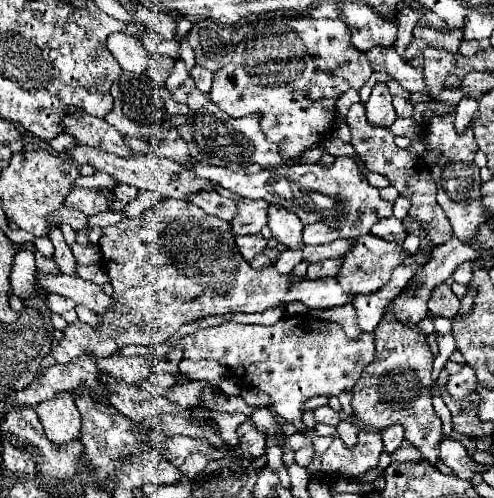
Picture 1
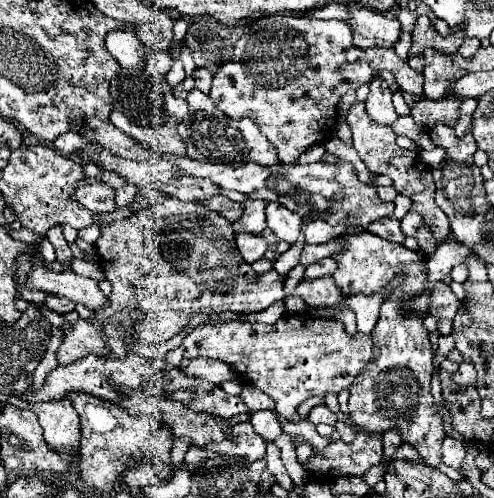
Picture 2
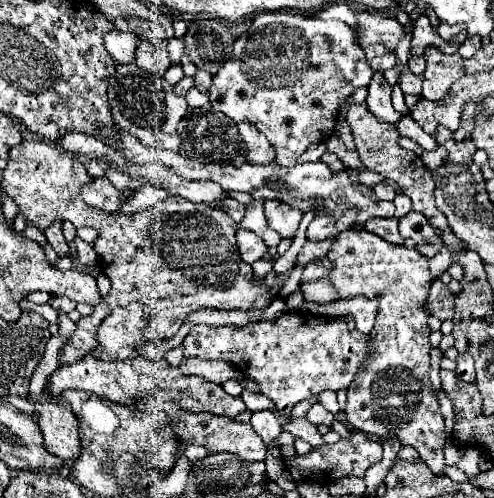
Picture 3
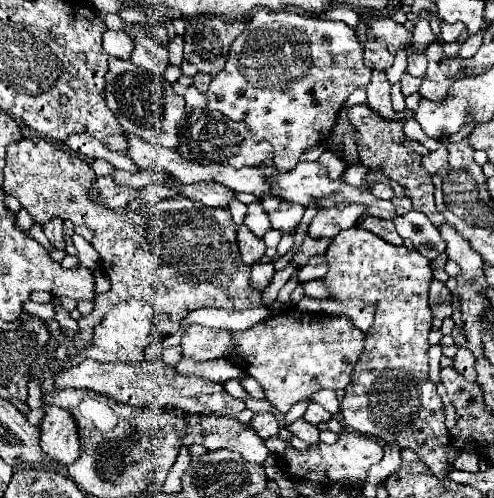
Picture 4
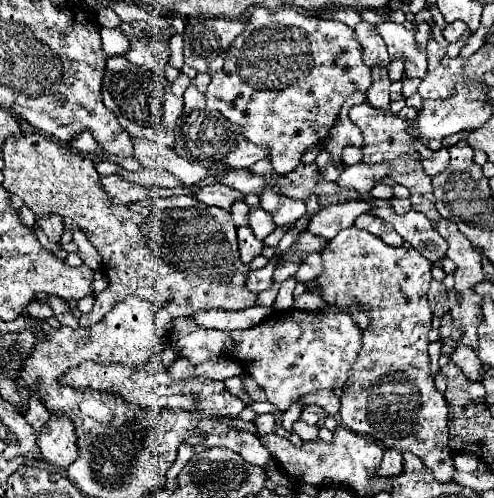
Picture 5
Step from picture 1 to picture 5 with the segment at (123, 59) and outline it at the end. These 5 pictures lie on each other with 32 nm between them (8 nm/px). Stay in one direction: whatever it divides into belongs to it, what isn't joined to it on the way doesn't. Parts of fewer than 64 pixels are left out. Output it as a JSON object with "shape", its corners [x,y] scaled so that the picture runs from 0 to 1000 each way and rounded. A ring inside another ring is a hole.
{"shape":[[[206,56],[202,72],[206,72],[206,96],[219,112],[255,112],[255,104],[263,100],[263,84],[255,68],[243,60]]]}

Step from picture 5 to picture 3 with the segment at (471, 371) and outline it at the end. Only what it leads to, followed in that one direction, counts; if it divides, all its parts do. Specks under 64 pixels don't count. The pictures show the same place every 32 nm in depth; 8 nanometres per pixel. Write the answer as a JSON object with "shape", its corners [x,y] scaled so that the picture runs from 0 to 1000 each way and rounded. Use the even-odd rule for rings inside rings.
{"shape":[[[931,711],[931,719],[927,719],[927,739],[923,739],[923,751],[927,751],[927,759],[935,763],[935,767],[964,767],[964,747],[960,747],[960,731],[955,731],[955,719],[951,715],[939,715],[939,711]]]}

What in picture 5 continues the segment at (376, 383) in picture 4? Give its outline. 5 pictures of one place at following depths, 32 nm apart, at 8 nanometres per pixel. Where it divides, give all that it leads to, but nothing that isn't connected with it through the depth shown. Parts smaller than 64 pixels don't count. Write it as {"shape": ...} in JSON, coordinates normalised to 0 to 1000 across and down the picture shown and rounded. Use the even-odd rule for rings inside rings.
{"shape":[[[704,458],[692,462],[672,486],[664,486],[652,506],[656,518],[656,550],[644,554],[648,574],[656,574],[656,602],[680,610],[684,618],[704,618],[713,610],[733,610],[745,618],[753,639],[745,663],[737,667],[737,691],[713,747],[704,755],[704,771],[692,779],[696,791],[688,799],[688,843],[692,855],[737,876],[753,876],[777,900],[794,900],[802,908],[834,908],[842,912],[862,940],[874,944],[879,960],[891,968],[911,968],[919,932],[907,900],[907,819],[899,795],[883,783],[879,763],[870,755],[866,727],[866,667],[874,659],[874,622],[866,614],[866,578],[874,562],[874,526],[866,526],[838,498],[798,498],[777,490],[765,474],[753,474],[741,462]]]}

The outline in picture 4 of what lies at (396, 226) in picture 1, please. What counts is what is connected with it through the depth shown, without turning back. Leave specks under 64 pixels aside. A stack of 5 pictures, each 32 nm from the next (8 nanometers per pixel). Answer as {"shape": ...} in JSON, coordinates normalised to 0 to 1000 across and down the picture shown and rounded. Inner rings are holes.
{"shape":[[[749,434],[749,438],[741,438],[741,442],[729,442],[725,454],[737,458],[737,462],[745,462],[745,466],[757,466],[761,474],[777,478],[781,486],[789,486],[789,490],[798,490],[798,494],[818,490],[818,482],[806,474],[802,454],[798,454],[794,442],[773,442],[773,438],[753,438],[753,434]]]}

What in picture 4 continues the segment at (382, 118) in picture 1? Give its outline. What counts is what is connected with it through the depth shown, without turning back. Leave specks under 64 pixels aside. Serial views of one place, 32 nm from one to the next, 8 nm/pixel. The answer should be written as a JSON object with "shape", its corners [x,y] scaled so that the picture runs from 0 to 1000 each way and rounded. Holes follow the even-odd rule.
{"shape":[[[757,141],[753,145],[753,165],[745,169],[745,201],[741,209],[773,237],[781,241],[816,241],[836,237],[838,223],[822,217],[814,225],[798,225],[794,205],[789,205],[789,165],[781,161],[781,145]]]}

